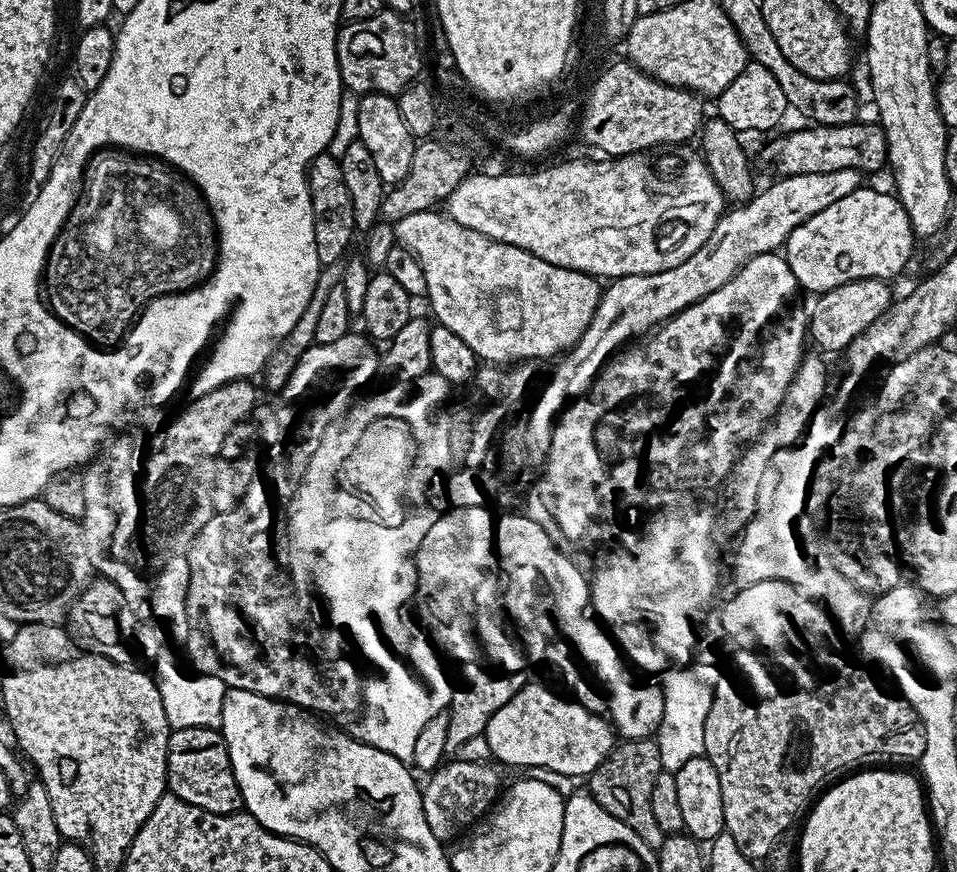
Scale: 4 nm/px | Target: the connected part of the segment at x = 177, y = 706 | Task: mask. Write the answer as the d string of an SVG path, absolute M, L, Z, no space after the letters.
M166 646L159 652L154 661L154 676L162 696L167 722L174 730L184 728L215 728L221 724L222 702L227 692L227 685L211 671L200 672L192 666L182 654L178 654L174 646Z

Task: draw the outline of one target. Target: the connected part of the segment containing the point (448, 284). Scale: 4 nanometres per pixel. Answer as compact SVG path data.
M429 210L408 214L396 222L394 227L397 241L403 247L409 248L416 255L418 262L422 266L422 274L426 278L426 300L432 303L432 312L437 316L435 319L440 326L446 327L447 330L452 330L454 334L458 334L462 338L462 341L466 342L466 345L470 346L470 349L474 350L477 359L494 366L514 366L518 363L537 362L536 360L556 355L556 357L559 357L580 341L582 334L590 326L590 322L594 318L597 306L600 305L602 284L597 277L590 276L586 272L575 272L569 268L554 266L550 262L546 262L542 258L538 258L518 246L510 246L506 242L498 242L494 238L486 238L486 234L478 234L478 230L470 230L466 226L462 226L458 222L451 220L447 214L440 213L439 216L438 212L436 210Z

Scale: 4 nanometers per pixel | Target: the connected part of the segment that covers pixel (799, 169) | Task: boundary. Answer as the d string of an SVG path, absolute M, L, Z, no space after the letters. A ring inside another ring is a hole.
M853 122L842 126L804 126L797 132L781 138L777 144L768 144L764 156L776 164L780 176L794 174L830 174L834 170L858 170L862 174L876 172L888 164L888 138L879 123Z

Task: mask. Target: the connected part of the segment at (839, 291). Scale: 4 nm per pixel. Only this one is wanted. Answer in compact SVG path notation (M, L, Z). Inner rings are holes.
M855 280L849 284L838 286L834 290L823 293L816 304L816 309L810 312L810 336L816 339L821 353L843 353L864 331L875 324L889 311L893 303L889 281L886 280Z

